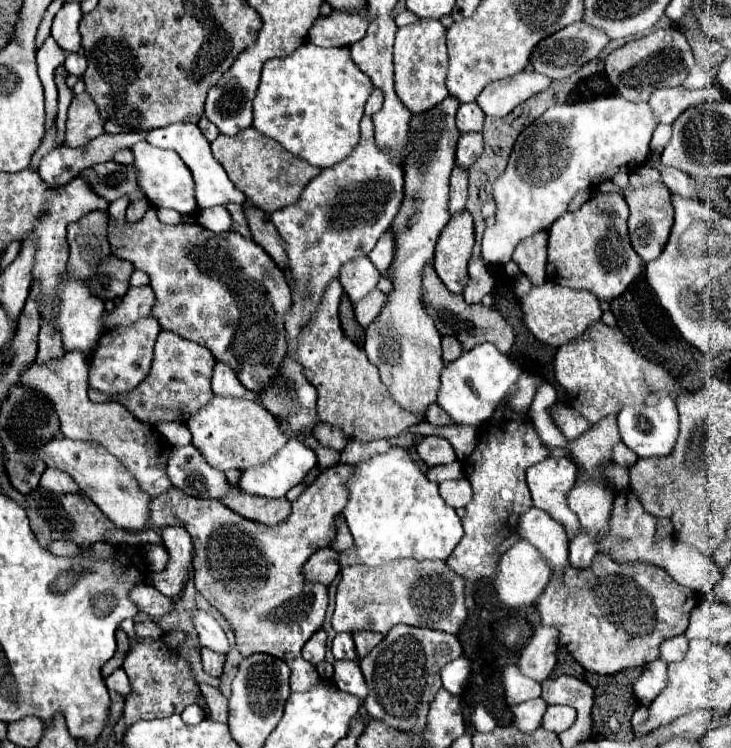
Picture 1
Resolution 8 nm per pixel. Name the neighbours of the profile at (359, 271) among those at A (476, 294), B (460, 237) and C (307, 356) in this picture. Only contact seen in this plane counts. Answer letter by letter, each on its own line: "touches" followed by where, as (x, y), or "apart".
A: apart
B: apart
C: touches (340, 284)

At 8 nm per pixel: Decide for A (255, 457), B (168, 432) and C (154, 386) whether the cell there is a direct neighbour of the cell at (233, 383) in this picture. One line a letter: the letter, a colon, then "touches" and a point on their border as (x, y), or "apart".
A: touches (235, 396)
B: apart
C: touches (211, 378)

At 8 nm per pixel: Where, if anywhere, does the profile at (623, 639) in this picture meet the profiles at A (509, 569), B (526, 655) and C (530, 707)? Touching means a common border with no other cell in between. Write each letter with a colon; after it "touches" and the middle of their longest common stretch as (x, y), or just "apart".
A: touches (542, 591)
B: touches (553, 627)
C: apart

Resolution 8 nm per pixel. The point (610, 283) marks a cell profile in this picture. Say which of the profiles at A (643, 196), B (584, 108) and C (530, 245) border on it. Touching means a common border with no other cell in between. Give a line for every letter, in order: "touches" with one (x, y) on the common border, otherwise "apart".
A: touches (628, 233)
B: touches (558, 217)
C: touches (546, 255)

